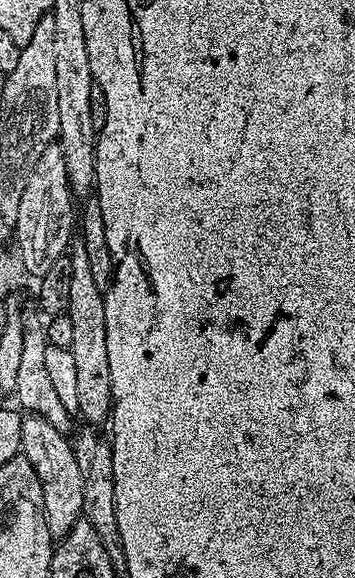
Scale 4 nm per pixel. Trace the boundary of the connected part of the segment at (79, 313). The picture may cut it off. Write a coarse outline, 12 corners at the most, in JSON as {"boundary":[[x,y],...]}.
{"boundary":[[69,248],[65,313],[84,424],[111,418],[104,288]]}

